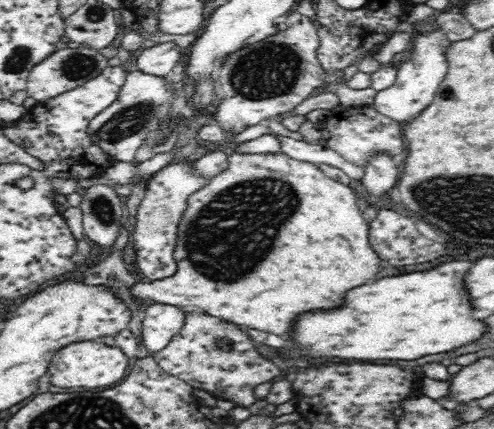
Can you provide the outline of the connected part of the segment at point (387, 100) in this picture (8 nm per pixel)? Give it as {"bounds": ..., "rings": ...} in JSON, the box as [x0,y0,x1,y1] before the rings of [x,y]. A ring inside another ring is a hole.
{"bounds":[371,30,450,122],"rings":[[[440,30],[430,35],[417,35],[411,48],[415,51],[413,56],[397,65],[396,83],[388,86],[388,89],[377,92],[371,105],[386,117],[399,122],[418,117],[434,101],[437,89],[445,78],[447,63],[444,50],[448,42],[450,41],[445,33]]]}

